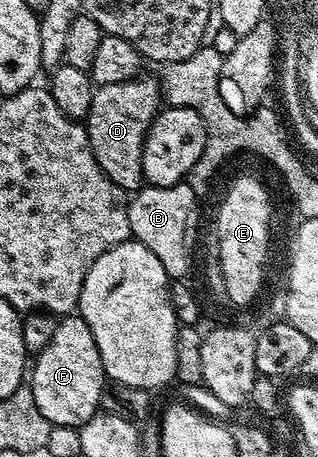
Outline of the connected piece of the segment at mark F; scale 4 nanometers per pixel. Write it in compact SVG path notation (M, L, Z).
M64 316L57 321L53 339L43 351L35 355L30 366L30 383L33 400L40 403L45 423L53 427L80 428L101 409L100 397L104 394L106 375L104 365L94 344L90 328L79 316Z

